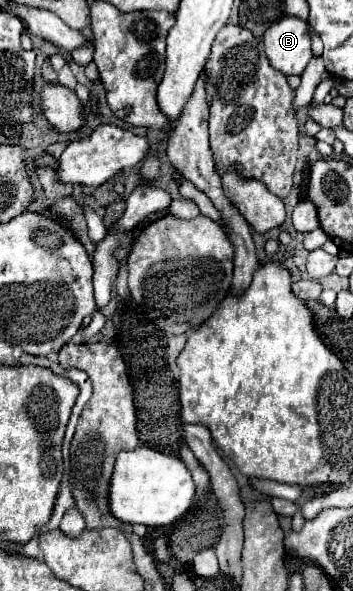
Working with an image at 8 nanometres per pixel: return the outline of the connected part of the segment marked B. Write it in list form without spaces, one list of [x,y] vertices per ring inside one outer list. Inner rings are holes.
[[[299,17],[275,21],[265,31],[263,43],[271,67],[285,75],[301,75],[313,57],[307,21]]]

